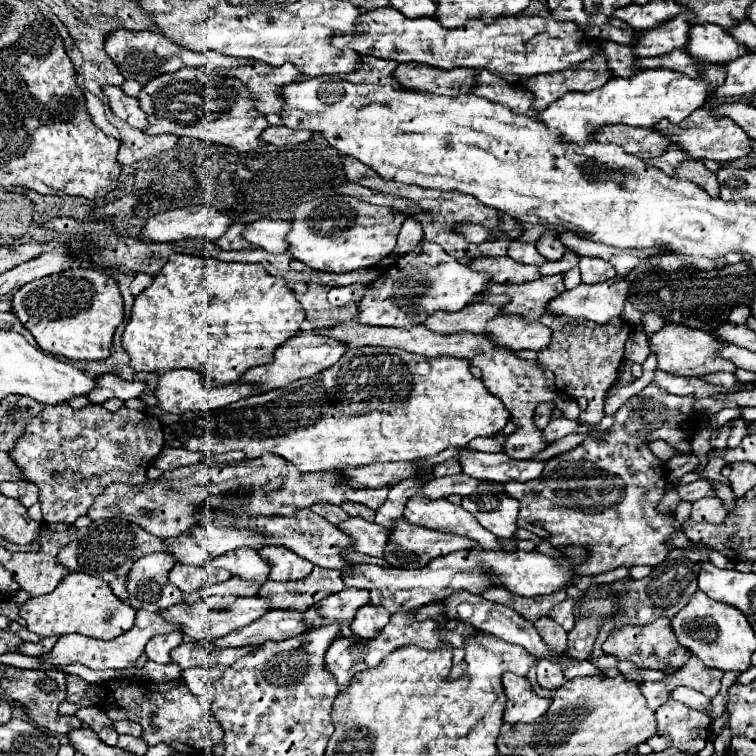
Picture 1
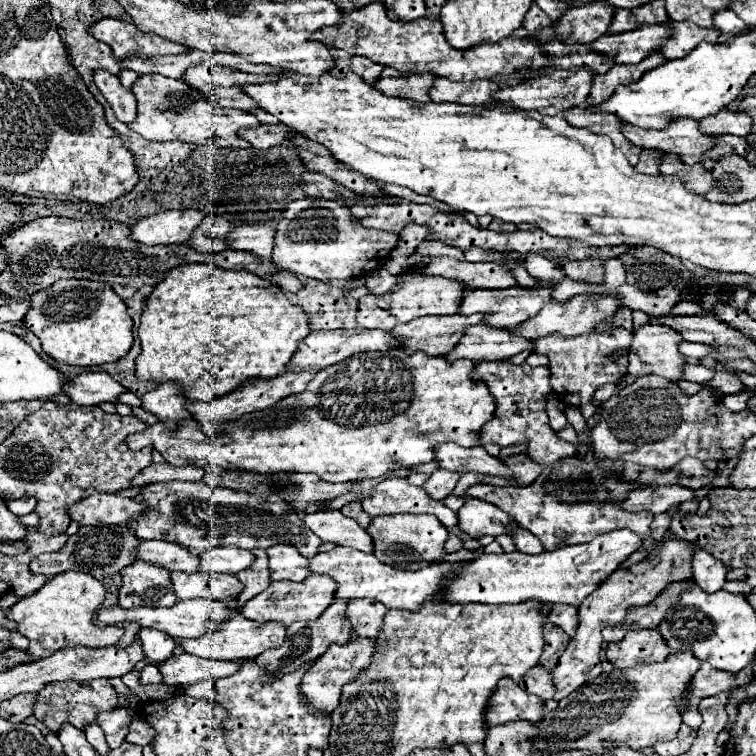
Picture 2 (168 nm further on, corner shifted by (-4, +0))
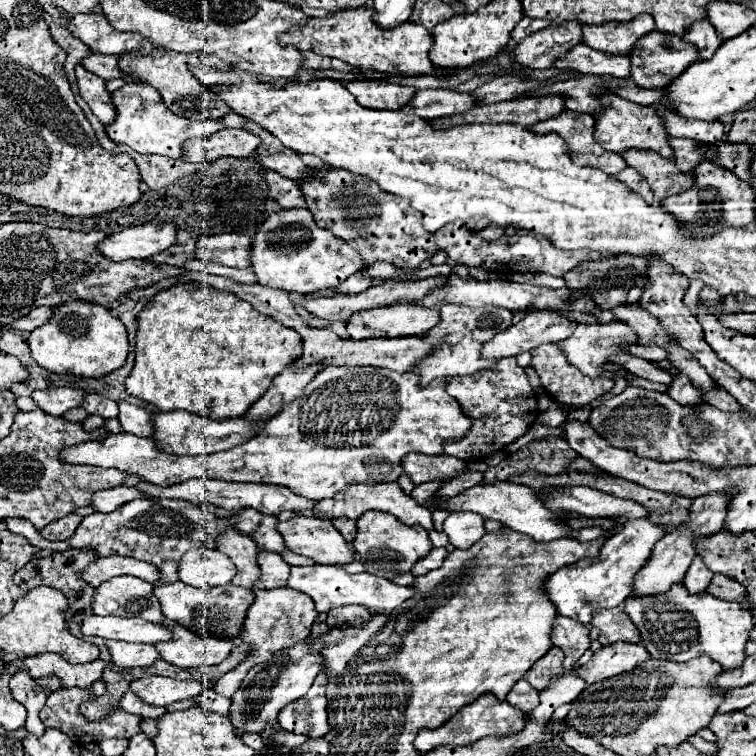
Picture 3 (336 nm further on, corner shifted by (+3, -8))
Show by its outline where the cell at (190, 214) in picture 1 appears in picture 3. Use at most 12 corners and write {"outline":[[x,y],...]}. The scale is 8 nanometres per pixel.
{"outline":[[171,222],[131,226],[99,244],[109,260],[151,258],[177,242]]}

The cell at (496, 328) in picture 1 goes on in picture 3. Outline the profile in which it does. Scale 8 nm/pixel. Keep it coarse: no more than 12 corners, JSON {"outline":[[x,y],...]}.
{"outline":[[471,338],[441,344],[415,372],[421,386],[443,376],[471,376],[499,360],[481,356]]}

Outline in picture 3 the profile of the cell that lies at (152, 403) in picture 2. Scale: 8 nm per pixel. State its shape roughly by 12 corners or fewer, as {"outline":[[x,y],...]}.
{"outline":[[119,402],[119,422],[125,432],[151,436],[151,412]]}

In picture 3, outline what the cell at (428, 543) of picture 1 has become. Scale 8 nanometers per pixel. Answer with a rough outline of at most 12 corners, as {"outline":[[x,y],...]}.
{"outline":[[387,512],[357,520],[353,548],[369,574],[411,572],[433,546],[425,528]]}

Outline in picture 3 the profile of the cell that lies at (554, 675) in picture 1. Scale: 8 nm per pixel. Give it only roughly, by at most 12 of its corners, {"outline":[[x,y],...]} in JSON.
{"outline":[[521,678],[507,694],[509,704],[531,712],[539,704],[537,690]]}

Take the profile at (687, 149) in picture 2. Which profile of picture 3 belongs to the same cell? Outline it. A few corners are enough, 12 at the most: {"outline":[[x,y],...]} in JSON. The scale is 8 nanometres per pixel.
{"outline":[[609,96],[597,118],[605,150],[673,160],[657,104]]}

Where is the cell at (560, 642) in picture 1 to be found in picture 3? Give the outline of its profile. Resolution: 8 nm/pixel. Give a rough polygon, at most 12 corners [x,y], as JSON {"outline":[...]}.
{"outline":[[553,646],[539,658],[525,680],[543,690],[563,672],[563,652]]}

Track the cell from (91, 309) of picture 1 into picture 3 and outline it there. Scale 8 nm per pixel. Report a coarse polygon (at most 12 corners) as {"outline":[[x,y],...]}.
{"outline":[[67,300],[29,334],[41,368],[101,378],[127,330],[109,308]]}

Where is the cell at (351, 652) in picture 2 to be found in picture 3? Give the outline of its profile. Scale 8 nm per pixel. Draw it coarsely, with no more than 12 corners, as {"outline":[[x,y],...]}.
{"outline":[[327,672],[299,700],[279,724],[293,734],[323,738],[327,724]]}

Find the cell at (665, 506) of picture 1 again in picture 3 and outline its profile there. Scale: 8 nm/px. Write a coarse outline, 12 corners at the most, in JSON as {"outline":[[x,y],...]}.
{"outline":[[555,616],[553,644],[565,654],[565,666],[589,648],[589,628]]}

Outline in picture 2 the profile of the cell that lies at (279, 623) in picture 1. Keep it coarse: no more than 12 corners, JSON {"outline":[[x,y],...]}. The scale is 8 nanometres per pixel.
{"outline":[[240,612],[184,652],[206,660],[254,660],[276,648],[286,628]]}

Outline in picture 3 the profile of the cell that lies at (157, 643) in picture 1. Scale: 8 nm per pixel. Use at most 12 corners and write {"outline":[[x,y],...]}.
{"outline":[[107,640],[121,668],[145,668],[159,660],[153,644]]}

